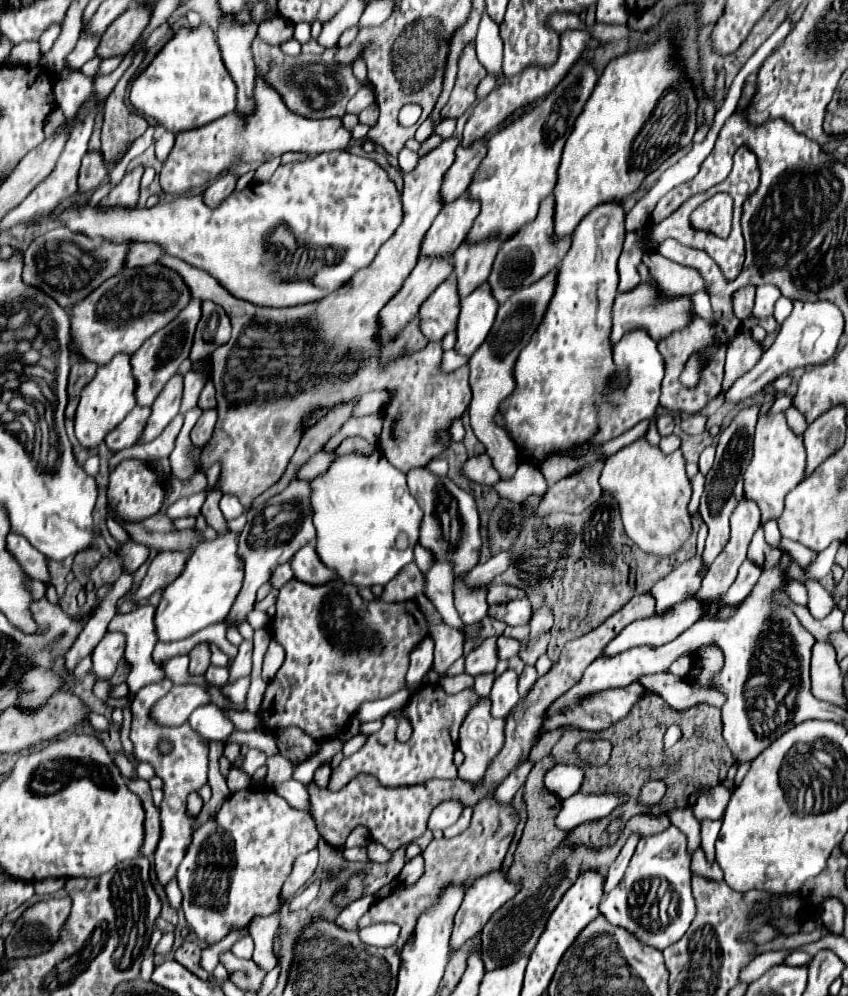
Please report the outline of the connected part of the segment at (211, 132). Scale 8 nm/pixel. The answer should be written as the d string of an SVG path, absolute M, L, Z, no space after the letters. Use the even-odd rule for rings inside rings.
M258 74L254 84L254 114L240 116L240 112L232 112L206 126L178 132L176 144L162 166L160 186L164 188L164 192L180 196L192 188L210 184L212 180L216 180L216 176L220 176L236 162L266 162L282 156L288 150L300 150L308 154L320 154L340 148L344 150L348 140L350 132L344 128L340 118L312 120L290 112L282 96Z

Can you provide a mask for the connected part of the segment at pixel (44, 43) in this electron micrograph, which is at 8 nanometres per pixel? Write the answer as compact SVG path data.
M54 24L54 26L50 26L50 28L40 36L40 52L42 52L42 54L46 54L46 52L52 48L52 42L56 40L58 32L60 32L60 24Z

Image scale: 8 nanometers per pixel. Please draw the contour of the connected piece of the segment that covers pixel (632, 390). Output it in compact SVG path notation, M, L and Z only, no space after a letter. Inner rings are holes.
M632 330L618 344L614 344L612 350L614 350L614 362L616 364L626 362L630 384L628 384L628 388L626 388L624 394L616 392L618 388L612 388L610 394L608 394L608 398L604 398L604 406L600 406L600 434L596 434L596 440L592 440L592 442L608 442L608 440L620 436L622 432L630 430L632 426L636 426L640 420L652 418L652 414L654 414L654 410L658 406L658 398L660 398L660 382L664 378L664 358L658 352L656 340L648 338L648 334L644 330Z

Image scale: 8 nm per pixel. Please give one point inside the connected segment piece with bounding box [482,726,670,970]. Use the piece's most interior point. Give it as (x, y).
(543, 871)

